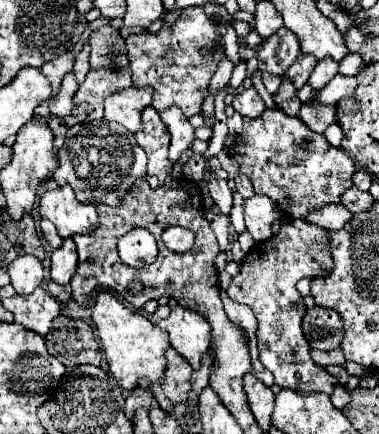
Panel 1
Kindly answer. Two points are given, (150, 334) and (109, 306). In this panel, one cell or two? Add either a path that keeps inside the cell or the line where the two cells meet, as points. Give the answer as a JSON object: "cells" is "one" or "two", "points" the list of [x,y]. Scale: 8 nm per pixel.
{"cells":"one","points":[[126,329]]}

